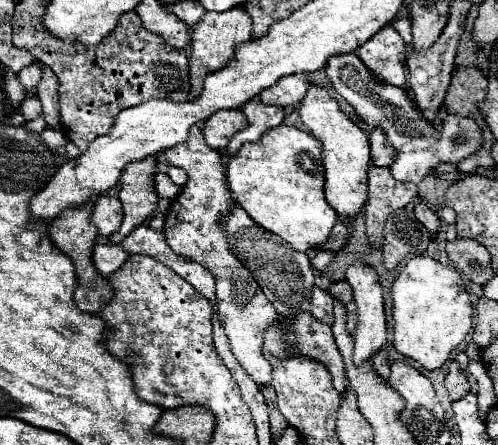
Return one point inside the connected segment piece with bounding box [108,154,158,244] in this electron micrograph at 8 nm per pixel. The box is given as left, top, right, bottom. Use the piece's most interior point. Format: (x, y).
(138, 196)

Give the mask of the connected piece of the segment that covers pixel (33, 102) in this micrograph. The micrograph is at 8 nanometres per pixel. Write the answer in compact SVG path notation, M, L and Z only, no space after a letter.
M28 96L22 106L20 106L20 112L22 116L30 122L30 120L36 120L40 114L42 114L42 104L38 100L38 96Z

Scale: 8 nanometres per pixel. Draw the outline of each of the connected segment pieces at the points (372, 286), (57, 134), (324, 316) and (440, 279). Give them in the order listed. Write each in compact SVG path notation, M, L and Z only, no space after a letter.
M354 262L346 270L346 280L354 288L354 302L358 306L358 326L354 332L354 364L362 364L364 360L370 360L380 348L386 344L386 316L384 316L384 298L382 298L382 286L378 282L378 274L374 268Z
M46 128L42 134L42 140L46 142L46 146L48 148L60 148L60 146L66 146L66 142L68 142L68 138L64 136L64 132L60 132L60 130L52 130L52 128Z
M314 288L314 292L312 292L312 316L316 316L316 320L332 326L332 320L334 320L332 306L334 306L332 296L320 288Z
M428 256L408 260L392 286L394 300L394 348L420 362L428 370L440 368L450 352L472 330L472 302L454 266L444 266Z

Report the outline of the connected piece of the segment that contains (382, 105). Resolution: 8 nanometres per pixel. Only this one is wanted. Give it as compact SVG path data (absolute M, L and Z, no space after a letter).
M354 52L344 54L344 56L332 56L332 60L328 60L326 64L326 78L328 84L348 102L352 104L360 118L370 126L382 126L386 138L392 142L392 146L396 148L396 160L390 166L392 176L396 180L402 182L414 182L420 184L422 178L428 174L430 168L436 168L442 162L450 162L450 164L458 164L460 160L468 158L470 154L476 152L476 148L480 150L482 144L482 130L478 128L478 124L470 118L462 118L462 116L446 116L442 128L438 130L436 126L428 124L420 110L414 106L412 100L408 100L408 92L384 82L378 82L372 78L372 74L368 72L368 68L356 58Z

